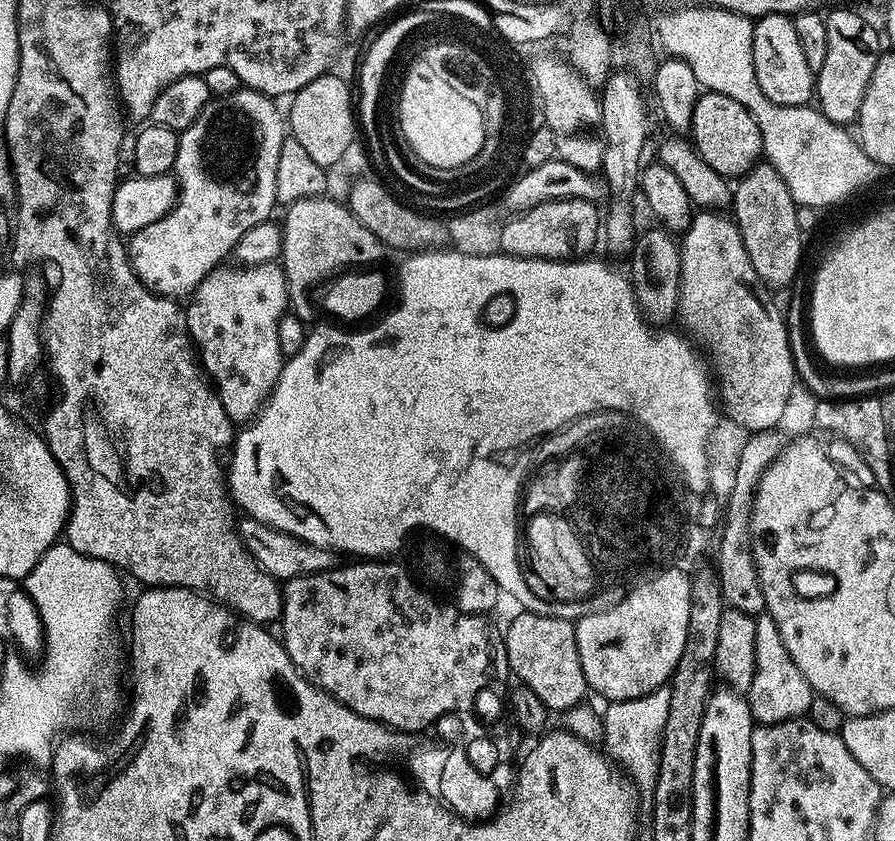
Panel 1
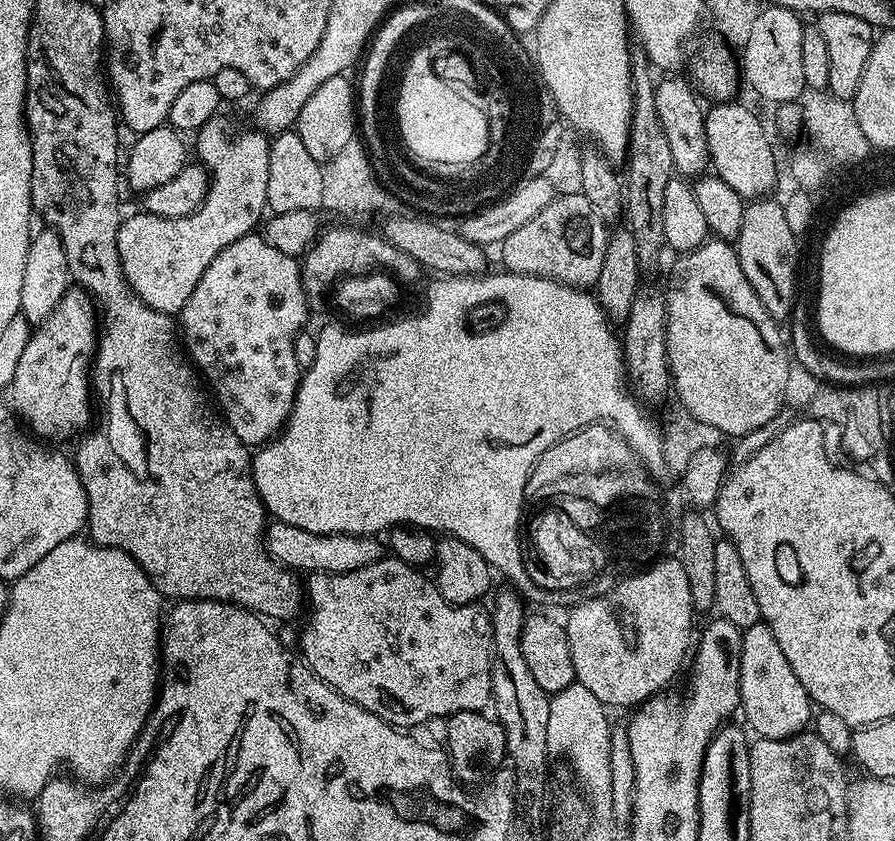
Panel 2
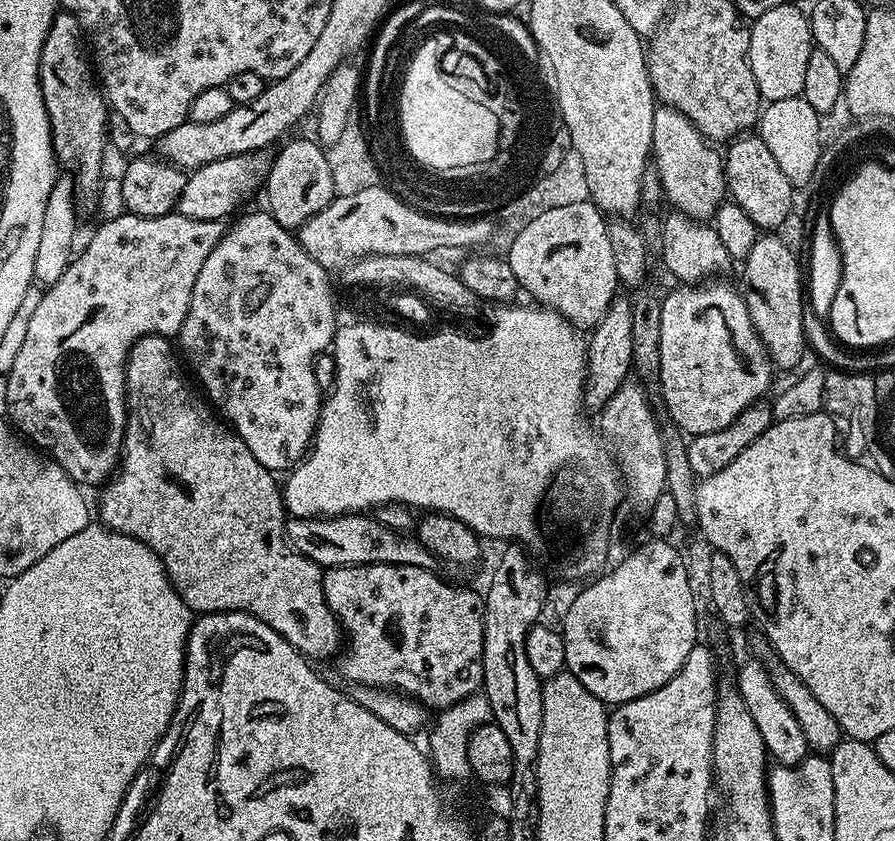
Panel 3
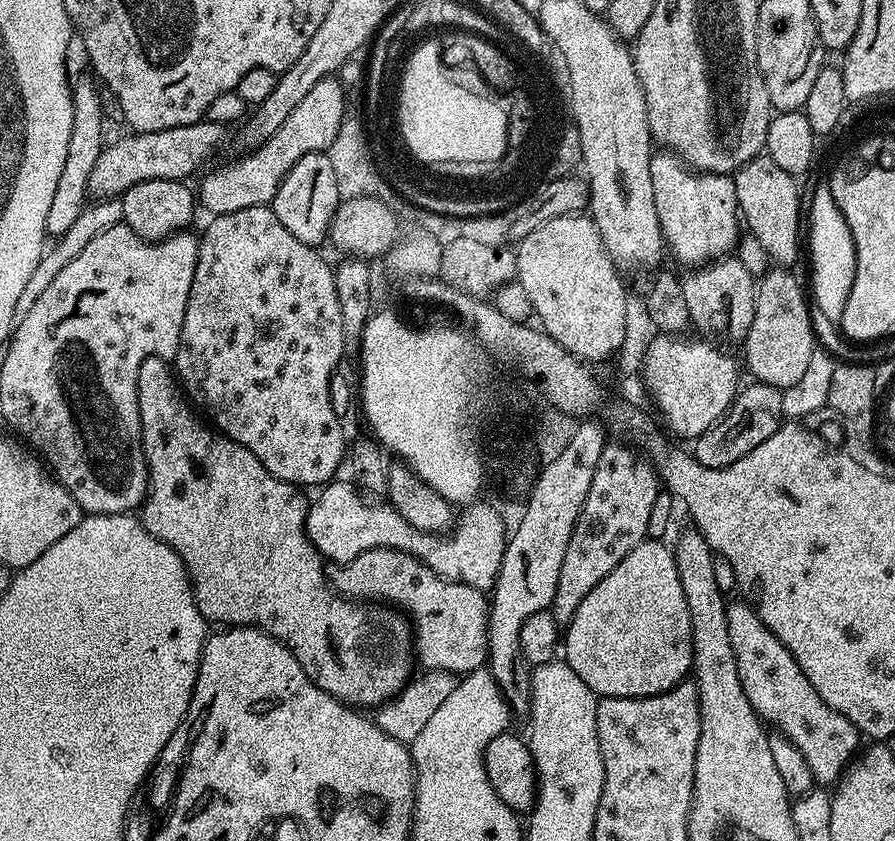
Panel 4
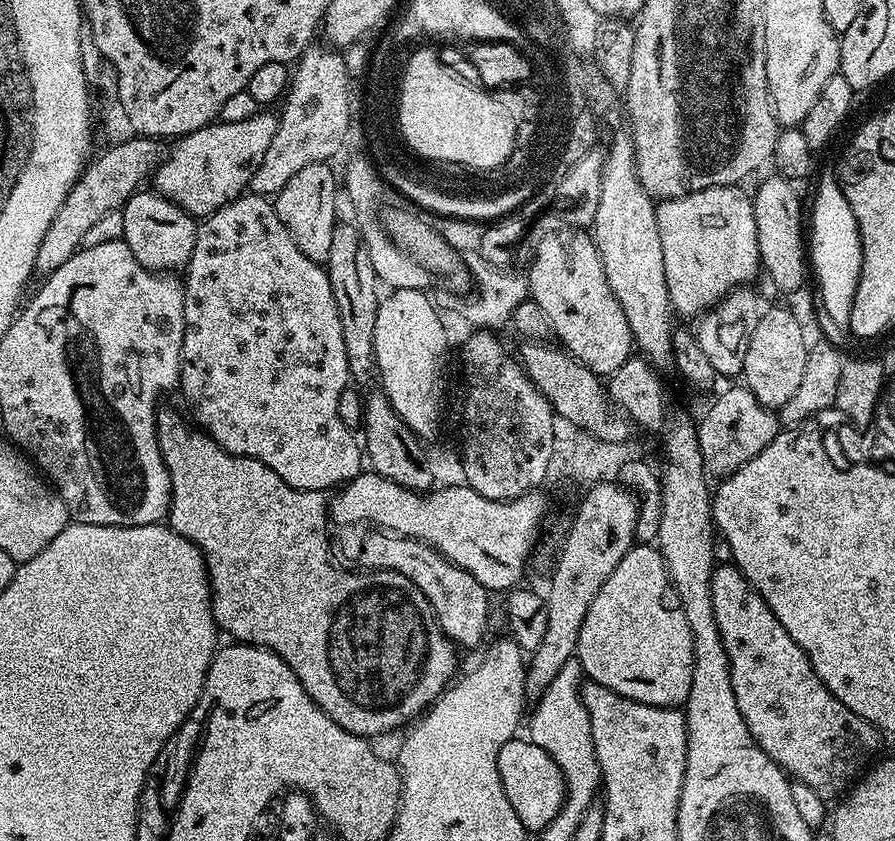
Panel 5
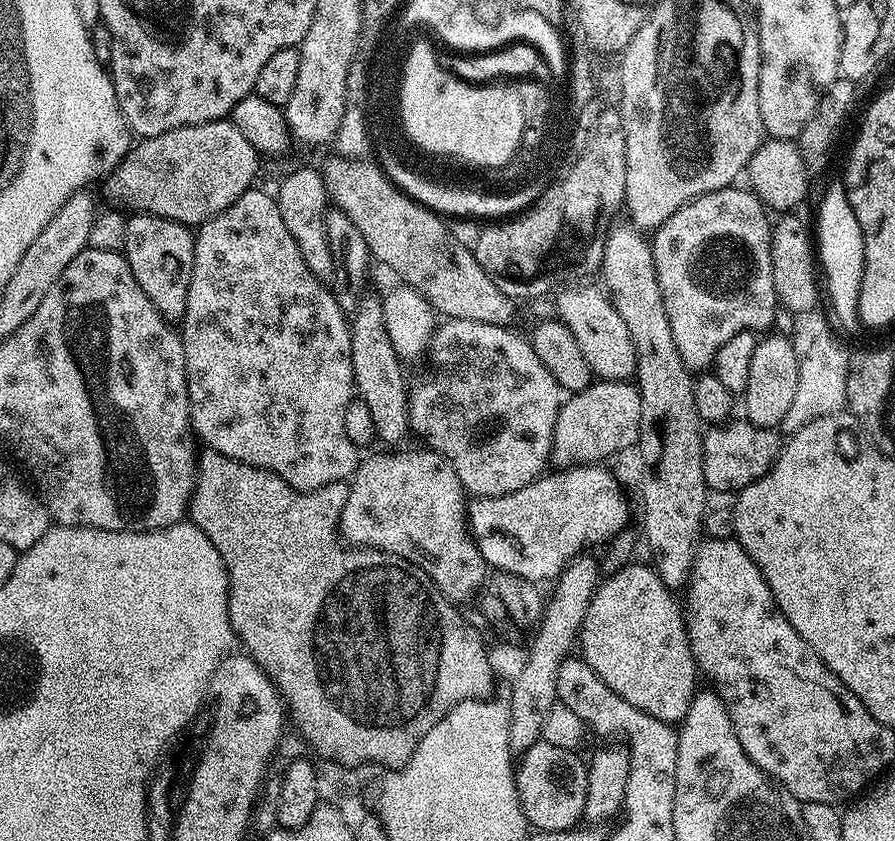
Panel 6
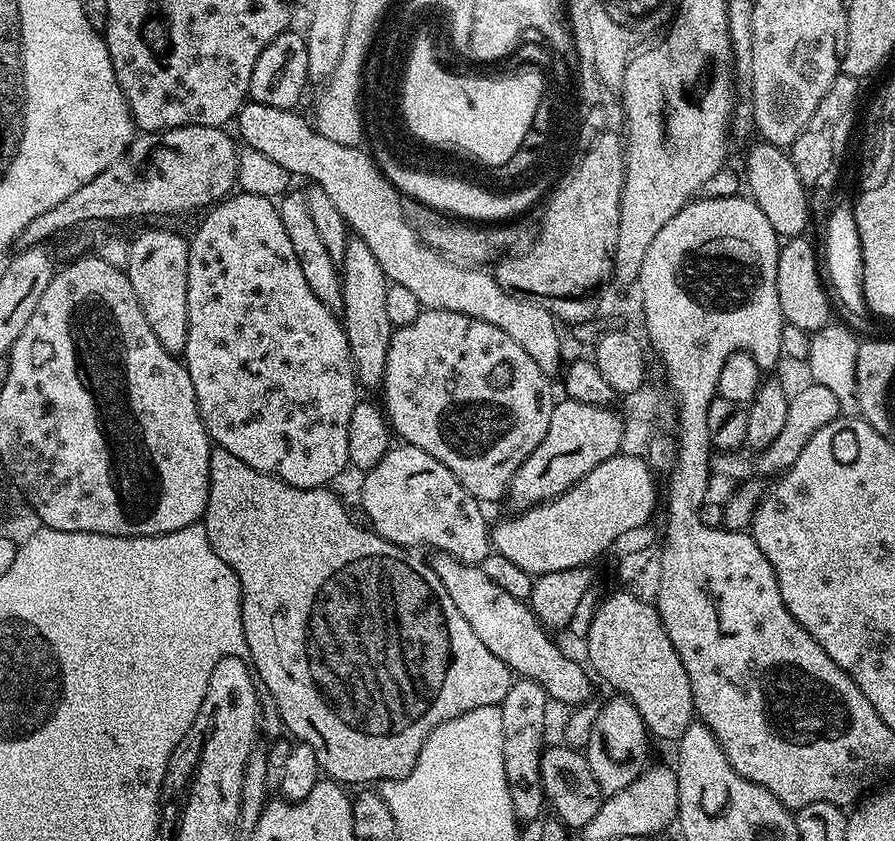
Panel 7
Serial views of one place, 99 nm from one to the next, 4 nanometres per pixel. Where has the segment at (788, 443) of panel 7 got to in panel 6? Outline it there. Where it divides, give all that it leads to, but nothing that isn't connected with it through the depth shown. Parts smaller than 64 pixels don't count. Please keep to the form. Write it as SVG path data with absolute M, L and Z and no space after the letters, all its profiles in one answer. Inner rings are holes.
M729 418L723 424L713 424L703 433L704 445L702 446L702 474L704 475L704 484L713 493L732 492L739 494L746 486L750 486L764 472L768 471L770 466L780 457L782 447L782 436L777 429L759 428L754 426L747 418Z

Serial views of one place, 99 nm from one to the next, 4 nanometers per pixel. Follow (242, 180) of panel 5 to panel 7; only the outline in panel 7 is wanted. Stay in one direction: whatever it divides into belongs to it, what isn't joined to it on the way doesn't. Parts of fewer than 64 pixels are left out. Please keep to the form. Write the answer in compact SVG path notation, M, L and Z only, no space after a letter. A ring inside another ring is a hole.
M182 126L165 132L137 135L128 149L98 178L74 190L58 206L34 218L15 242L17 249L47 245L51 236L68 232L91 220L132 220L135 216L180 216L183 212L211 209L237 187L240 153L224 128Z

